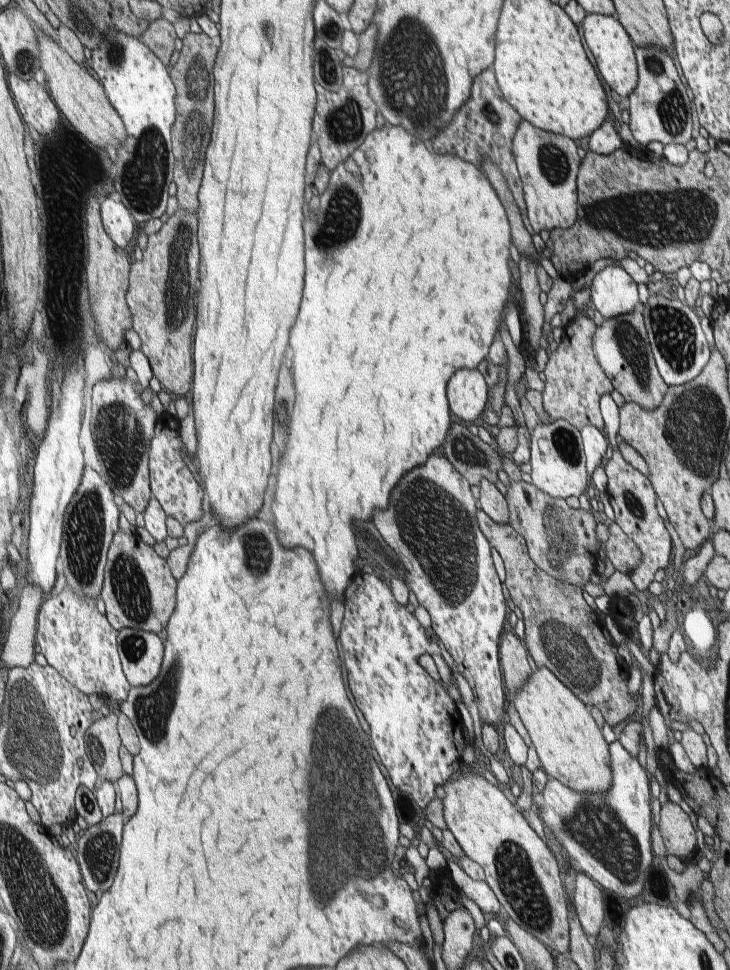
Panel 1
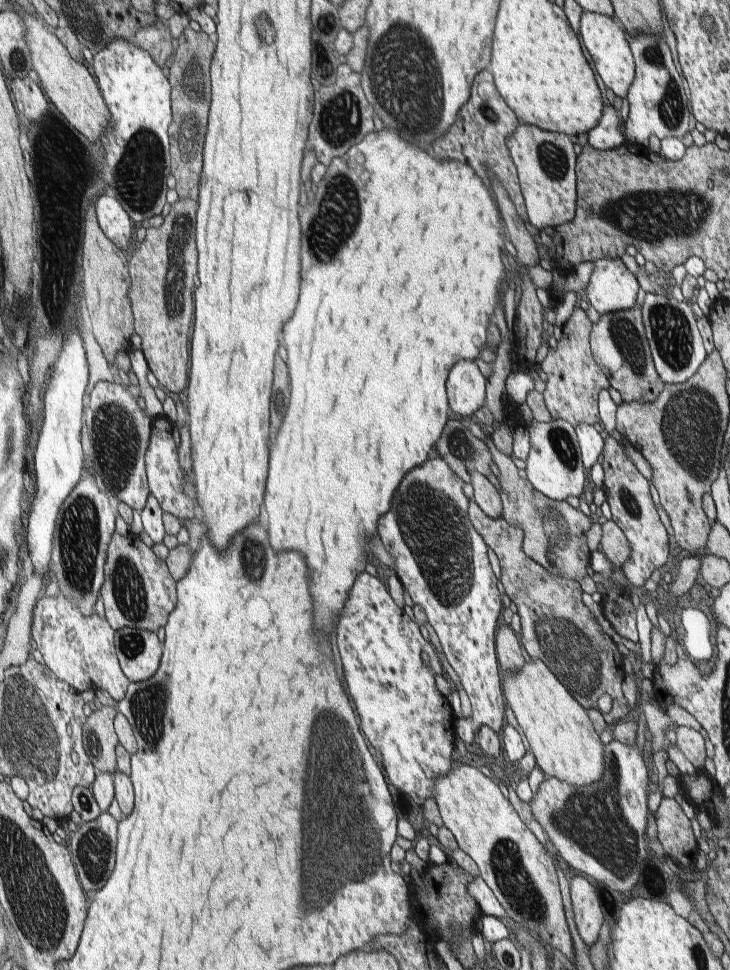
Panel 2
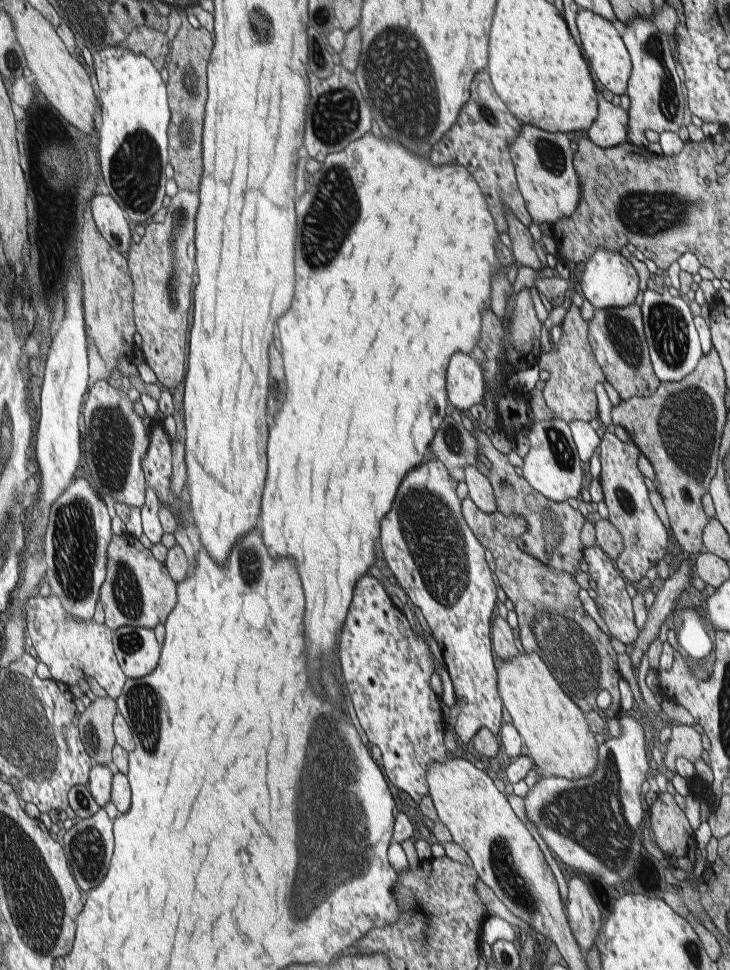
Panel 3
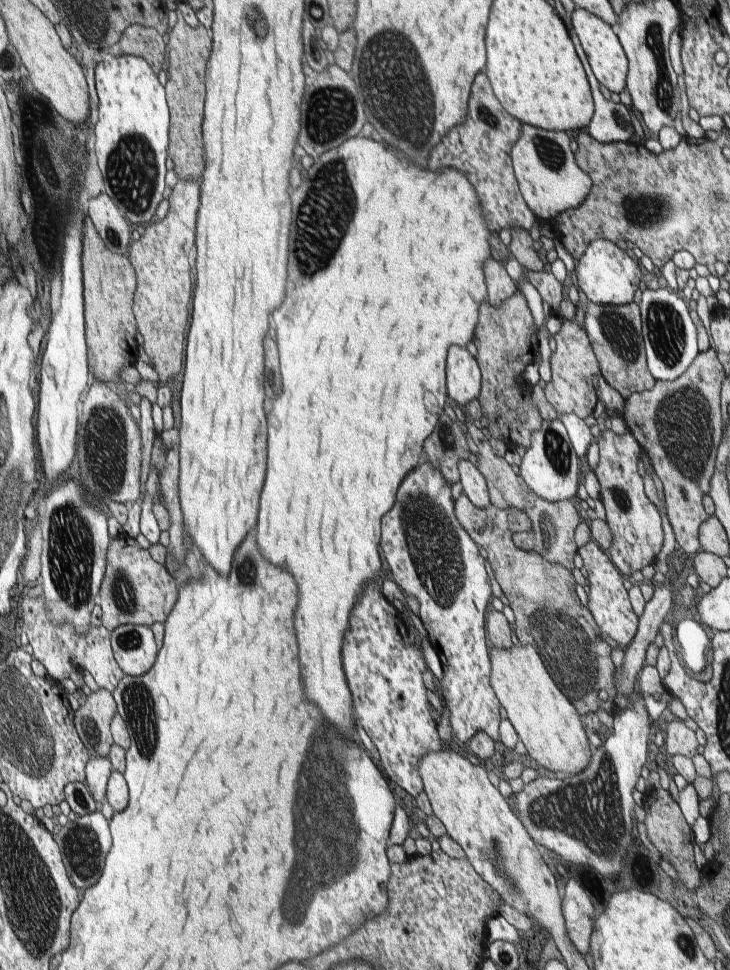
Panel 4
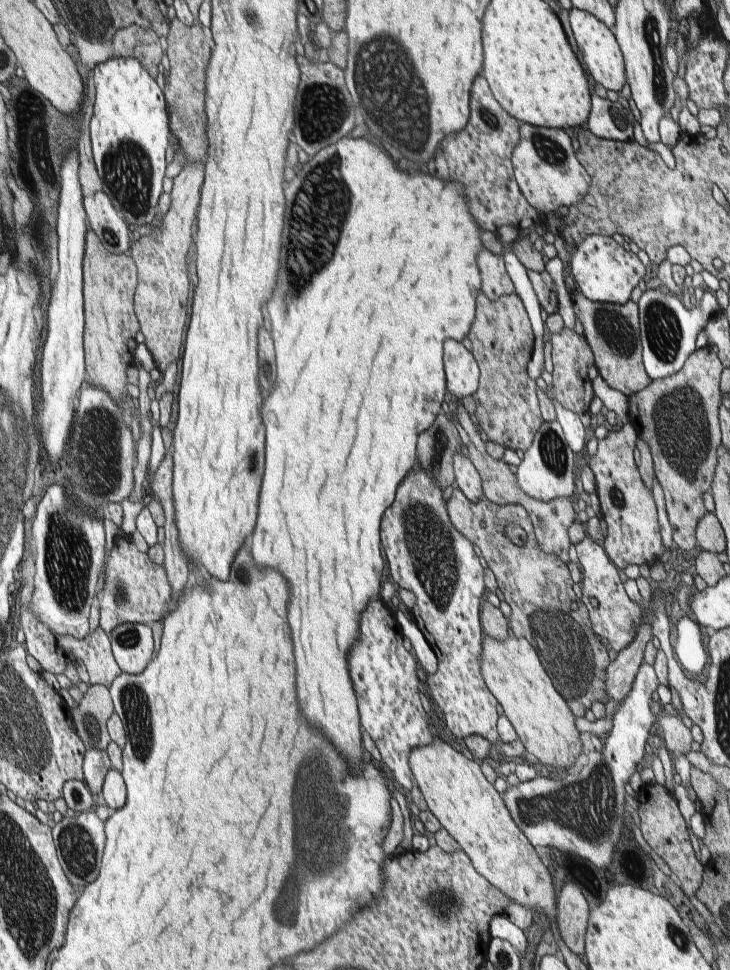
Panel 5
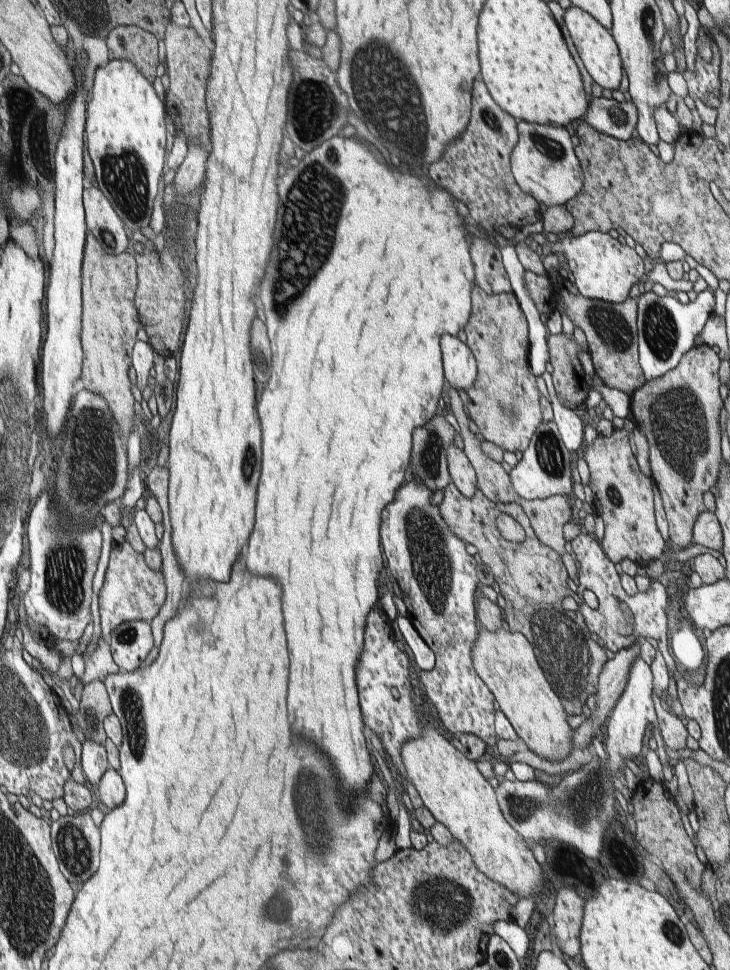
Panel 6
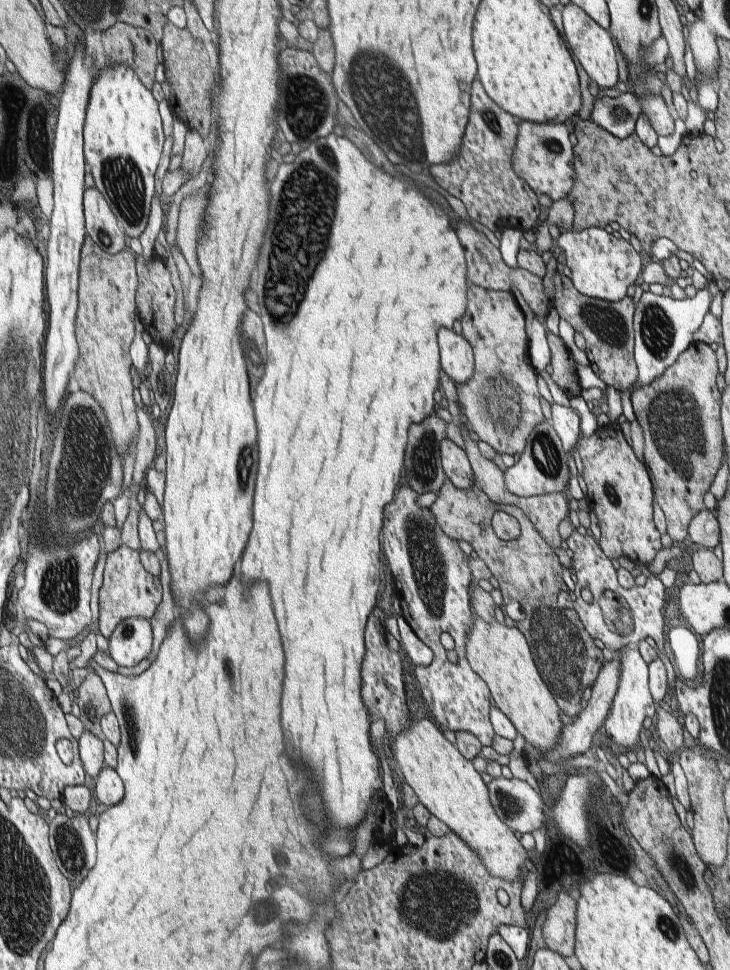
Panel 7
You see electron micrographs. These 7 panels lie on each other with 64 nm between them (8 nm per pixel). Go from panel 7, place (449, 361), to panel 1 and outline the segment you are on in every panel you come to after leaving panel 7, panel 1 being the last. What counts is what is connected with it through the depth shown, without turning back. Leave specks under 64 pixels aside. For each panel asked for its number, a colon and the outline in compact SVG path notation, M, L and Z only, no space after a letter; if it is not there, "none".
1: M469 368L457 370L451 376L449 386L447 386L447 402L451 402L451 414L455 414L457 420L463 424L475 422L479 418L481 410L487 406L487 388L489 386L477 368L475 370L469 370Z
2: M459 360L453 364L447 378L447 402L453 416L471 416L479 406L485 404L483 388L487 378L481 374L477 362Z
3: M455 352L447 366L447 398L455 414L461 416L469 406L481 402L485 394L485 378L479 362L471 354Z
4: M449 346L449 354L447 354L447 394L449 394L449 402L457 404L457 410L461 412L461 406L473 398L477 398L481 394L481 370L477 360L459 346Z
5: M447 340L443 344L443 366L447 368L447 390L453 400L473 396L479 388L479 364L475 354L465 350L461 342Z
6: M443 334L441 338L443 374L447 374L447 386L455 390L469 390L477 382L477 362L469 344L457 340L457 336Z

